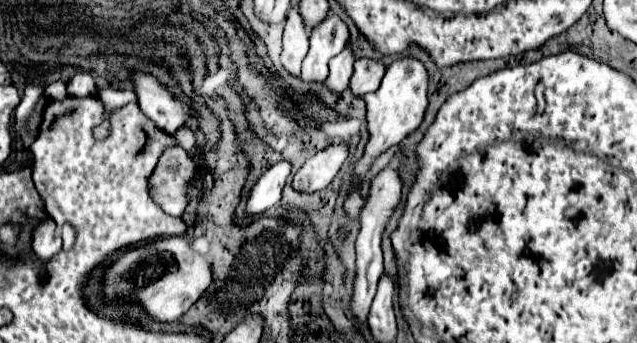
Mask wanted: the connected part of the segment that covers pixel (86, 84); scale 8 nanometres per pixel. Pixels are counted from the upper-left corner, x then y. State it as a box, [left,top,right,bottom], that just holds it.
[67,71,97,97]

